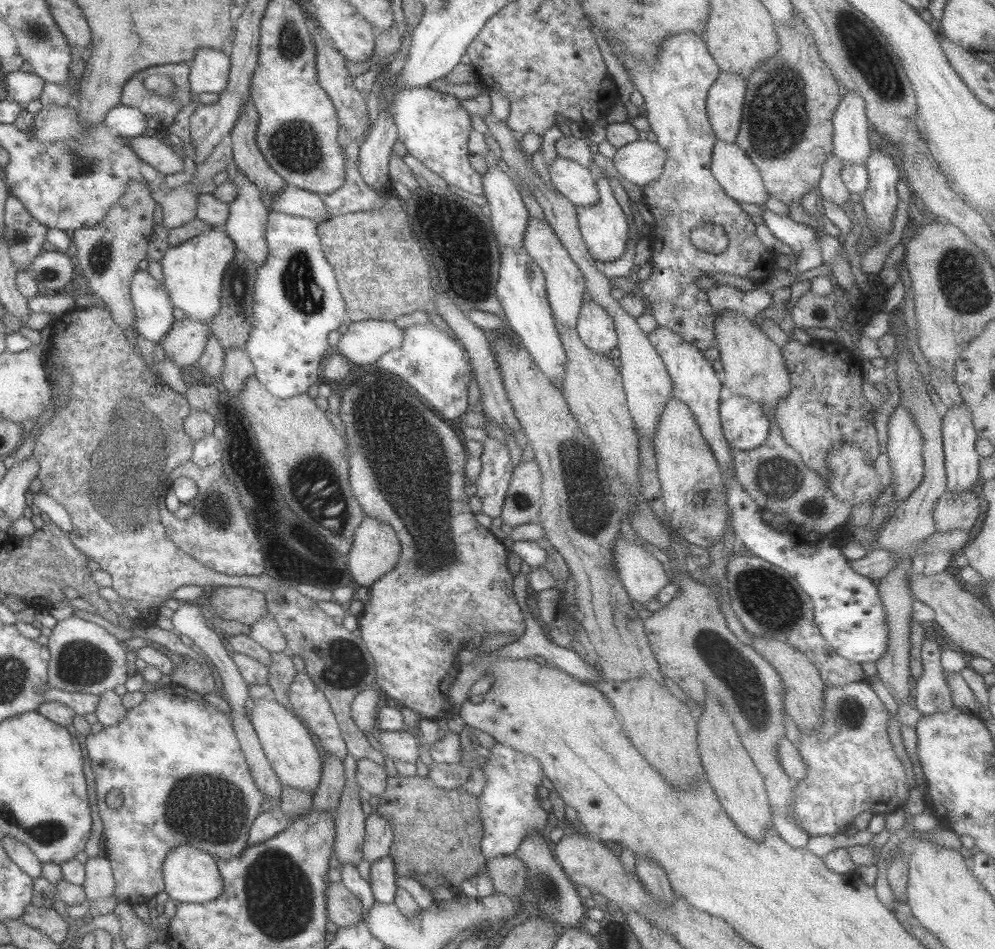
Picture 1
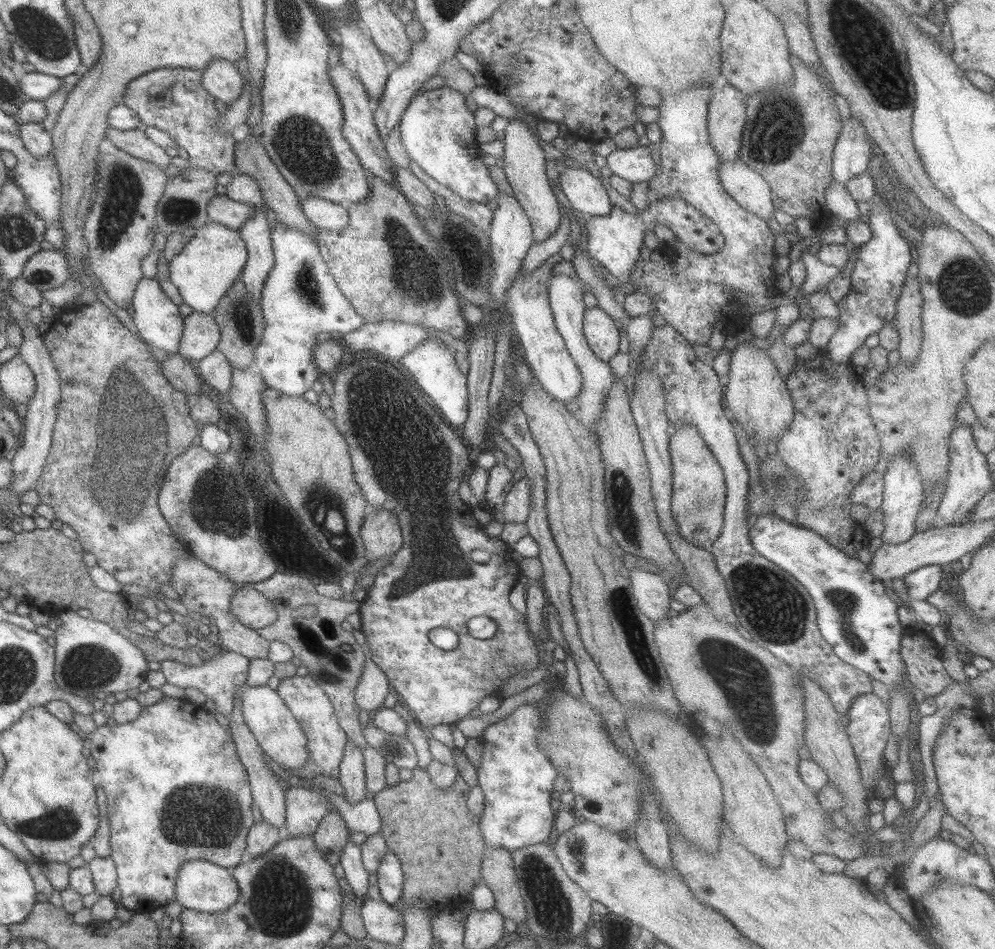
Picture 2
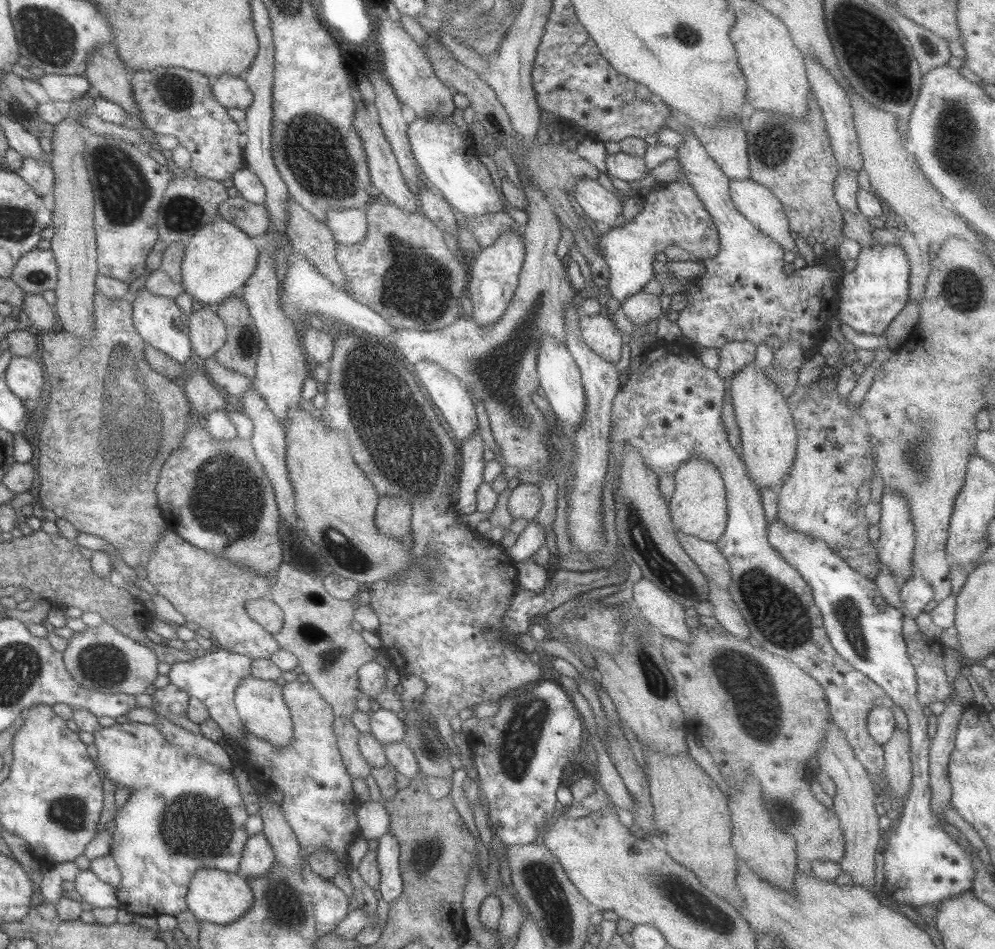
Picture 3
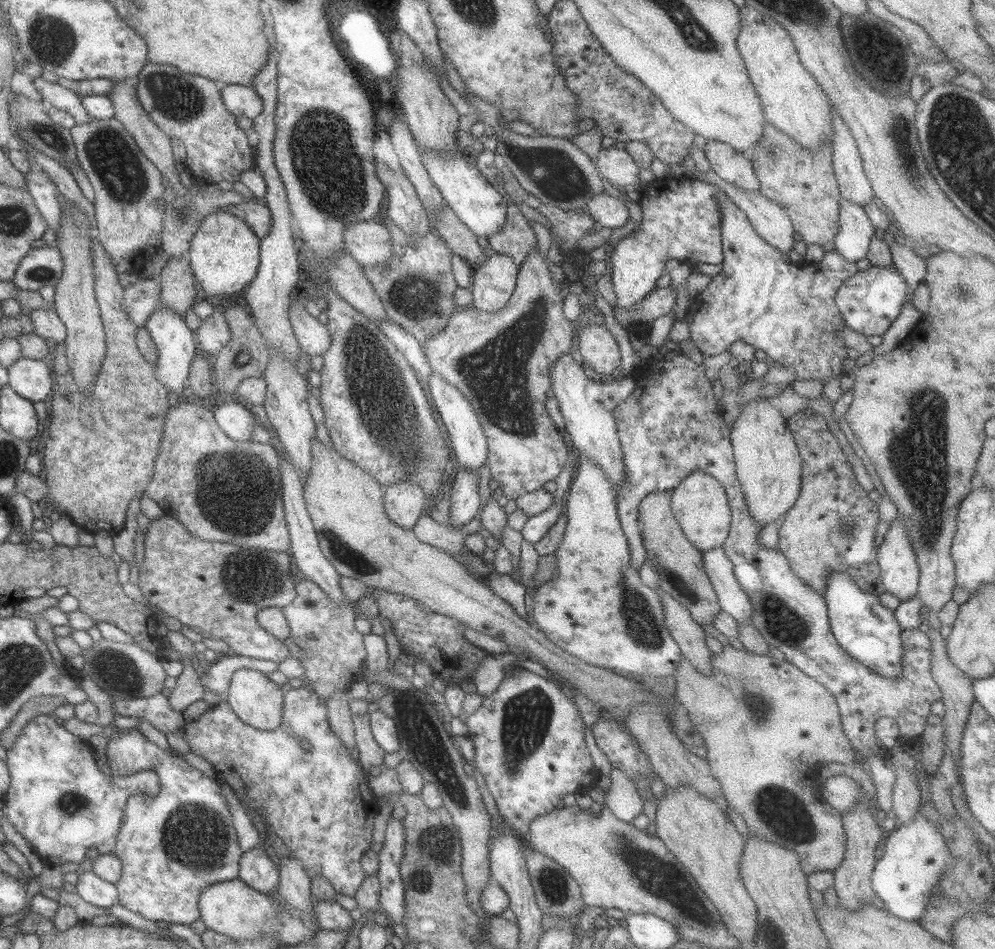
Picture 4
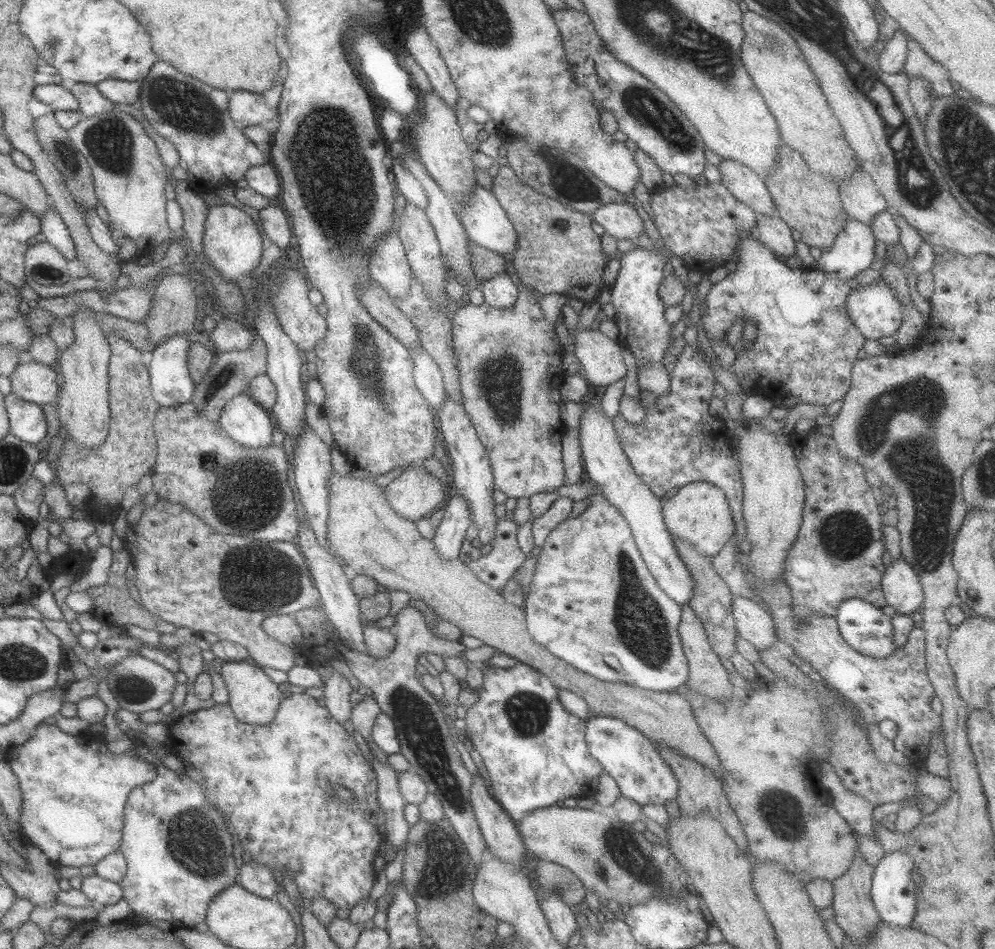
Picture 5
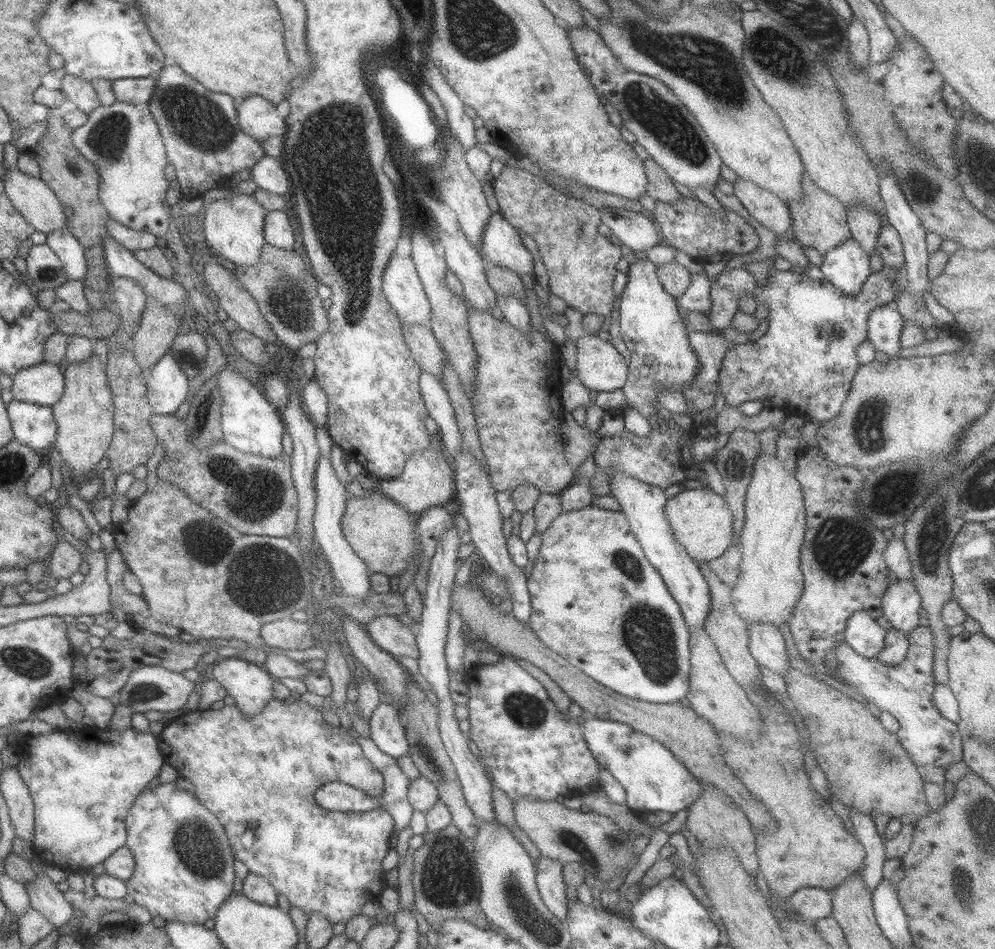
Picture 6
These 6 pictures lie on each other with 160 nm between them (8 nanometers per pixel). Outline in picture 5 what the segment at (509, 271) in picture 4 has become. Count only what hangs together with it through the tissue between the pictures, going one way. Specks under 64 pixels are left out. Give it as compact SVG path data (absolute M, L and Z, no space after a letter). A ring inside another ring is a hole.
M500 273L482 280L479 288L482 290L485 302L495 308L512 308L519 295L519 287L508 273Z

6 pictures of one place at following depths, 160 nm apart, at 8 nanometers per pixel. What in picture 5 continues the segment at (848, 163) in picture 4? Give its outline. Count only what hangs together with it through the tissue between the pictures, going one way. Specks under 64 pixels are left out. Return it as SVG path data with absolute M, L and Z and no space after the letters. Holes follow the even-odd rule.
M860 168L852 178L839 182L843 207L850 217L870 225L876 213L888 210L887 202L872 178Z

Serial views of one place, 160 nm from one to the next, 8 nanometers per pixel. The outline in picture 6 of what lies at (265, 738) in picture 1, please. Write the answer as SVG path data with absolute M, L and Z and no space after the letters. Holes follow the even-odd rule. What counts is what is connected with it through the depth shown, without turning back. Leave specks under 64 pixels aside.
M237 657L221 658L210 668L210 675L227 690L244 714L256 716L274 699L276 679L263 666Z

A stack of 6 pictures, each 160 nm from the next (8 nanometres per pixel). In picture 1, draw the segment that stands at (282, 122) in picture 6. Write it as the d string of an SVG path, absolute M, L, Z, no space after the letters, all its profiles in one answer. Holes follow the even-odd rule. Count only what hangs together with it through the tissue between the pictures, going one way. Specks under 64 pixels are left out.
M200 48L194 60L190 62L191 92L195 95L219 95L228 86L230 72L231 56L228 51Z

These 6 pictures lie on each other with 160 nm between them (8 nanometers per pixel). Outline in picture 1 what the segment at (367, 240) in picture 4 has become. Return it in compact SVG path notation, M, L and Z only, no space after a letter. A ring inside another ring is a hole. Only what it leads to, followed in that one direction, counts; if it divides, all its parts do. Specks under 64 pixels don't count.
M288 184L275 194L271 210L295 217L313 218L319 224L330 218L319 194Z

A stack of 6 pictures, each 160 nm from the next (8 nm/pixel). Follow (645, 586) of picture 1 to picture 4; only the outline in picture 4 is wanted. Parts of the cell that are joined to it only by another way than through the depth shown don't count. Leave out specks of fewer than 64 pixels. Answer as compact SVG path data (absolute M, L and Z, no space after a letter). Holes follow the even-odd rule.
M654 588L663 606L663 621L670 631L672 639L679 645L681 654L688 659L701 673L711 671L712 652L706 645L707 633L692 618L686 606L682 606L668 593Z

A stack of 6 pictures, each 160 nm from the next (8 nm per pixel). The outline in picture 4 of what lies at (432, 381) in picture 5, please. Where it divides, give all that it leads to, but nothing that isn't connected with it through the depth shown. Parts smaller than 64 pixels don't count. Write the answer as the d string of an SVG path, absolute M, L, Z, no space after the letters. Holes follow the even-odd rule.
M375 321L378 328L392 341L396 348L404 354L408 362L415 368L418 376L427 381L434 373L423 353L420 341L407 329L392 321Z

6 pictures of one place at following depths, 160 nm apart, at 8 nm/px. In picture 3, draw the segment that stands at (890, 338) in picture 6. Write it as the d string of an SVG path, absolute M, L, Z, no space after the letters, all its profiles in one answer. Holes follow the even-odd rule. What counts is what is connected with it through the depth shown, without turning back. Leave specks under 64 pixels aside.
M874 244L872 247L862 247L856 260L856 267L844 274L841 287L837 290L836 322L848 324L862 334L882 336L890 321L910 302L911 268L908 255L900 244Z

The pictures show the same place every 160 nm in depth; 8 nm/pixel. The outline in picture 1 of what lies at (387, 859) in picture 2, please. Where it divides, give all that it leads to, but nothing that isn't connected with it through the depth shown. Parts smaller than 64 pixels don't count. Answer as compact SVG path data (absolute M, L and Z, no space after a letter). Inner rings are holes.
M390 855L371 864L370 885L376 902L394 903L396 889L395 862Z

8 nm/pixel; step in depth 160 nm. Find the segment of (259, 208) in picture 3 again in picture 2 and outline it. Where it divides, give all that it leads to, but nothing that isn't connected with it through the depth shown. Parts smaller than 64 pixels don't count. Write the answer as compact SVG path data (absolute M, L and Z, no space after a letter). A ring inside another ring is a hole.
M216 195L207 204L210 221L219 222L236 231L246 222L246 219L251 217L254 211L254 205L232 200L226 195Z

